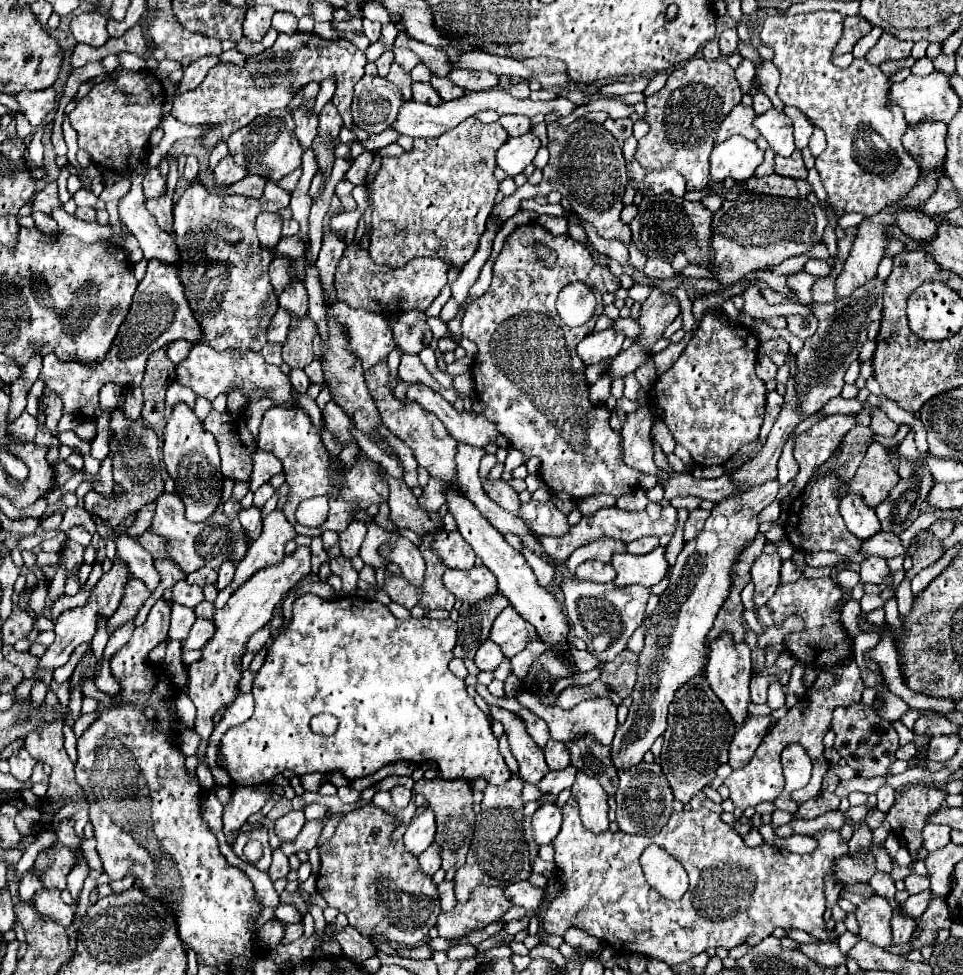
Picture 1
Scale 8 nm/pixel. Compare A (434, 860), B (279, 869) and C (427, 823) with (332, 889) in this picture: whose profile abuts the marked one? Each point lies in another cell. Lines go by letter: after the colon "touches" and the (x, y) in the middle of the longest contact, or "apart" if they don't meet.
A: touches (420, 869)
B: apart
C: touches (408, 849)

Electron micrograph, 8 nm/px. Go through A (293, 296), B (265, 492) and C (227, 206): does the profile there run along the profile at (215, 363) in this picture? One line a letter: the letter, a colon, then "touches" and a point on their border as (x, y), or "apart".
A: apart
B: apart
C: touches (228, 348)

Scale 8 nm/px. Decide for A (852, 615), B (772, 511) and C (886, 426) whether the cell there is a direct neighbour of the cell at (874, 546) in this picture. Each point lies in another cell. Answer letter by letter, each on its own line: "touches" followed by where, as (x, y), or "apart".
A: apart
B: apart
C: apart

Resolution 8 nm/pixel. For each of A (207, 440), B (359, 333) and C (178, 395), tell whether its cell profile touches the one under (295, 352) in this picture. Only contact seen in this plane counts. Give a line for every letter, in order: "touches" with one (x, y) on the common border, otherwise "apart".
A: apart
B: apart
C: apart

